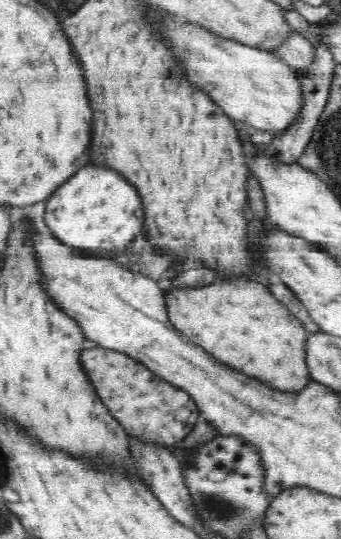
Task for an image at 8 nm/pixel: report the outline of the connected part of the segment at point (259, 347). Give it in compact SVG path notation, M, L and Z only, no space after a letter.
M242 277L226 279L218 285L198 289L174 289L166 293L165 309L172 325L190 341L198 341L210 355L222 363L256 375L280 391L300 391L311 379L305 358L305 325L272 292L267 285Z

